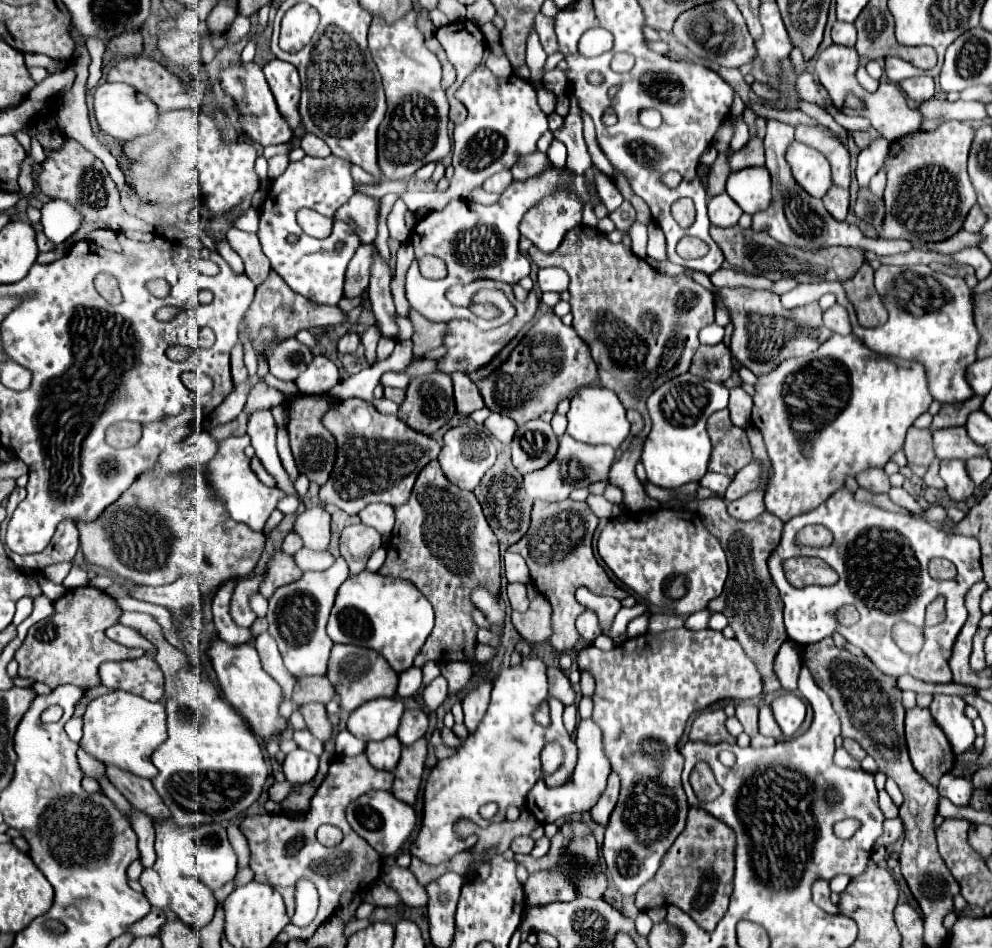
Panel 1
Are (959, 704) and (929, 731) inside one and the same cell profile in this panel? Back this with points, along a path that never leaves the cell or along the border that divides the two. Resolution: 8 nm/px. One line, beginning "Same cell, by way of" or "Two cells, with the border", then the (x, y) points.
Two cells, with the border (928, 708), (932, 719), (936, 722), (936, 725), (940, 726), (946, 739), (948, 739), (949, 744), (952, 746), (953, 752), (957, 756)

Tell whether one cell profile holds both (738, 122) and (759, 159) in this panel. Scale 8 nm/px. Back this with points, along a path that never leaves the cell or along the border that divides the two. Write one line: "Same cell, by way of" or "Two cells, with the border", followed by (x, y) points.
Two cells, with the border (733, 152), (742, 149), (742, 147), (744, 147), (749, 142), (751, 137)

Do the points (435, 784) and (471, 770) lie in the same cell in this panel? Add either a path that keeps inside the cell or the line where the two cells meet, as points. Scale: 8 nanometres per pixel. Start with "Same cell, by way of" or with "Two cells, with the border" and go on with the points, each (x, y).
Same cell, by way of (455, 774)

